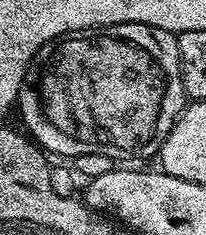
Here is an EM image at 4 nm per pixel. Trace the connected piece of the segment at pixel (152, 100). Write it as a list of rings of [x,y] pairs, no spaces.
[[[111,24],[104,30],[70,34],[44,44],[35,54],[35,58],[29,63],[29,69],[25,72],[25,80],[21,84],[19,97],[19,112],[21,108],[21,120],[26,124],[24,127],[27,129],[28,135],[46,153],[54,152],[57,156],[70,156],[70,158],[76,158],[83,154],[107,154],[114,162],[129,162],[125,160],[137,160],[140,156],[156,157],[160,153],[161,143],[167,138],[171,126],[177,121],[177,116],[186,103],[187,97],[183,90],[181,71],[179,70],[177,36],[167,30],[159,30],[146,24]]]

